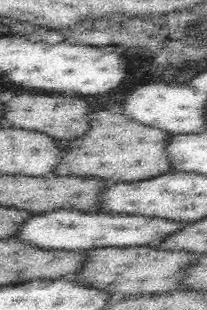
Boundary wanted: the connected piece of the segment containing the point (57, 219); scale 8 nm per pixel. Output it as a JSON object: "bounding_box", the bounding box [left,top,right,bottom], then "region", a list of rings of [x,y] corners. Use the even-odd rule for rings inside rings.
{"bounding_box":[17,209,179,252],"region":[[[61,209],[50,211],[49,213],[32,214],[27,217],[27,221],[19,227],[17,233],[17,240],[23,241],[25,244],[35,246],[41,249],[55,249],[74,252],[77,250],[93,249],[93,247],[143,247],[143,246],[157,246],[161,239],[165,239],[169,233],[177,231],[179,224],[175,221],[166,219],[149,219],[149,217],[127,217],[127,215],[117,215],[111,217],[111,214],[101,214],[95,212],[81,212],[79,210]]]}

